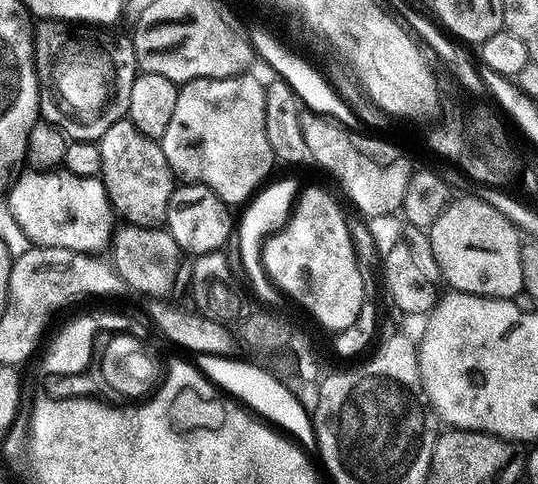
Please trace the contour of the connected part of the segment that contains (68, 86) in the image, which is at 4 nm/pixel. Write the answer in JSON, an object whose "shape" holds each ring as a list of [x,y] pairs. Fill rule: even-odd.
{"shape":[[[42,19],[35,24],[36,76],[40,82],[40,119],[52,123],[69,140],[99,141],[118,121],[126,118],[130,105],[130,88],[138,74],[136,54],[131,38],[115,39],[108,29],[85,29],[63,19]]]}

